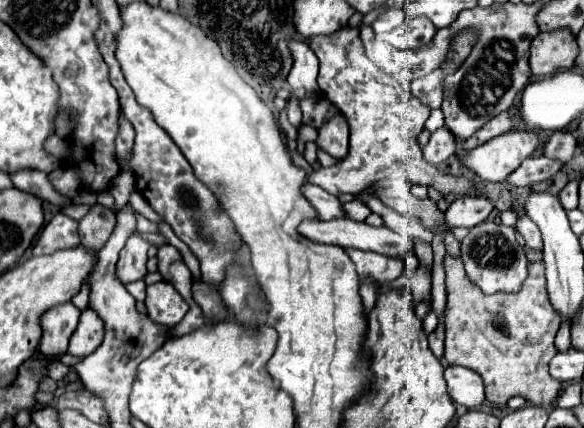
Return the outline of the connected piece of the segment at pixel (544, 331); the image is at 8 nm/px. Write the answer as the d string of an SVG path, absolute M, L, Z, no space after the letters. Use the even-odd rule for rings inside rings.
M445 256L445 272L447 272L447 292L449 292L447 316L445 316L445 324L447 324L445 360L449 364L459 364L481 374L485 382L487 400L497 406L505 406L507 400L513 396L523 396L527 402L537 404L537 406L547 406L555 402L563 384L559 380L553 380L553 376L549 374L549 362L557 354L555 334L559 330L561 320L557 318L553 306L549 304L543 262L529 264L529 276L521 292L517 294L493 294L493 296L483 294L467 278L463 262L451 256Z

